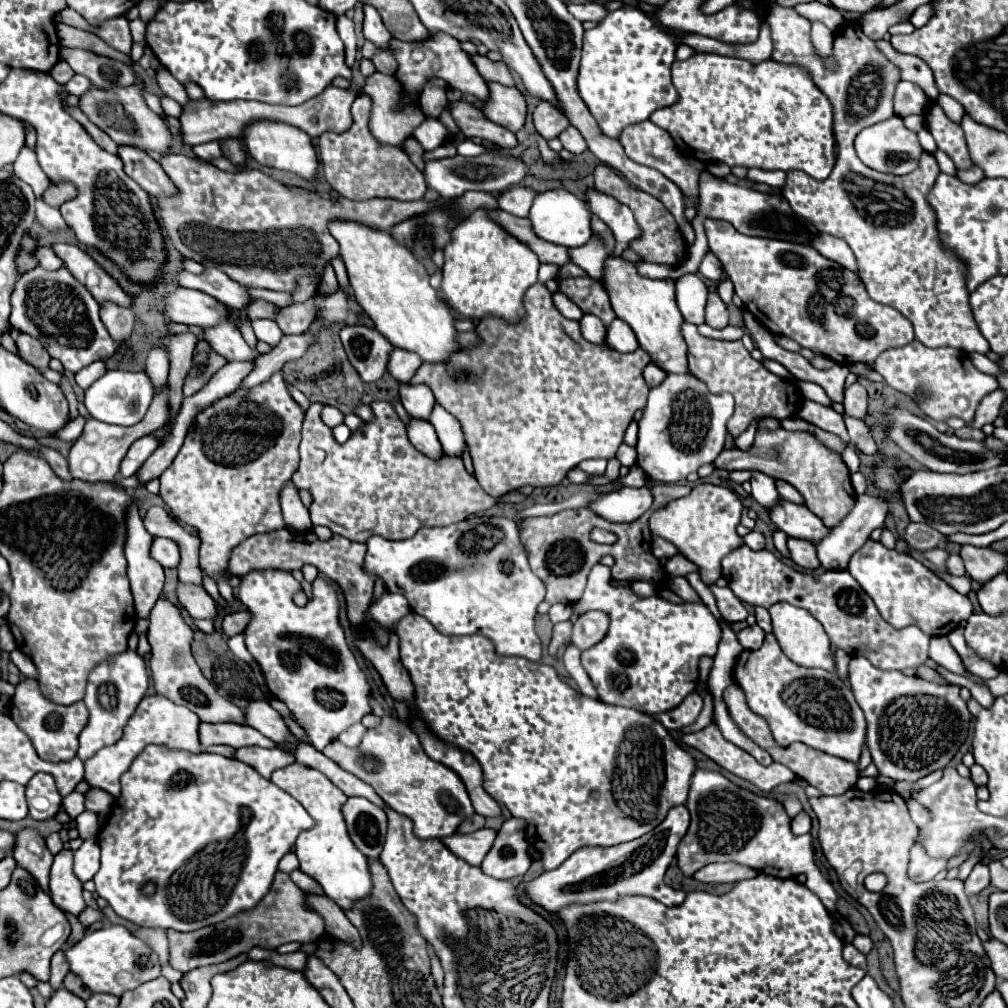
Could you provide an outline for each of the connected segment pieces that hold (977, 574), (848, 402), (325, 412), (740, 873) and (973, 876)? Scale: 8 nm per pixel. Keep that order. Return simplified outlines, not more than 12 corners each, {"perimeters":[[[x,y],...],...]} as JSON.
{"perimeters":[[[962,545],[966,573],[978,583],[1006,569],[992,547]],[[860,383],[846,389],[844,415],[866,417],[866,389]],[[324,407],[320,419],[328,427],[344,421],[344,415],[336,407]],[[714,863],[694,879],[702,883],[738,883],[758,871],[738,863]],[[978,863],[966,881],[966,895],[990,885],[988,865]]]}

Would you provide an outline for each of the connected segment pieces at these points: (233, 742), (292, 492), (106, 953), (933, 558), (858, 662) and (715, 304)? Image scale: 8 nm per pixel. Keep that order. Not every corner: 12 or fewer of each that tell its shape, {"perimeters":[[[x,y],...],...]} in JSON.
{"perimeters":[[[200,723],[202,747],[274,747],[238,723]],[[298,487],[280,491],[284,523],[290,531],[310,531],[312,521]],[[122,925],[66,949],[92,993],[160,977],[158,955]],[[944,549],[908,554],[935,573],[949,574]],[[850,659],[872,763],[894,789],[970,727],[958,685]],[[718,293],[708,295],[706,323],[714,329],[728,325],[728,309]]]}

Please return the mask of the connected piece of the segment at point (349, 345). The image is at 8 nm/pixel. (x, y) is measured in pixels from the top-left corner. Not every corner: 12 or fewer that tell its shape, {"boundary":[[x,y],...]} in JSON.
{"boundary":[[344,327],[340,339],[364,383],[384,375],[394,347],[376,329]]}

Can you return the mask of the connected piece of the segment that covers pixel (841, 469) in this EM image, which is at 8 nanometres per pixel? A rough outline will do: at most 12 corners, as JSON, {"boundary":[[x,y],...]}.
{"boundary":[[758,429],[716,469],[794,485],[836,527],[856,501],[842,457],[808,431]]}

